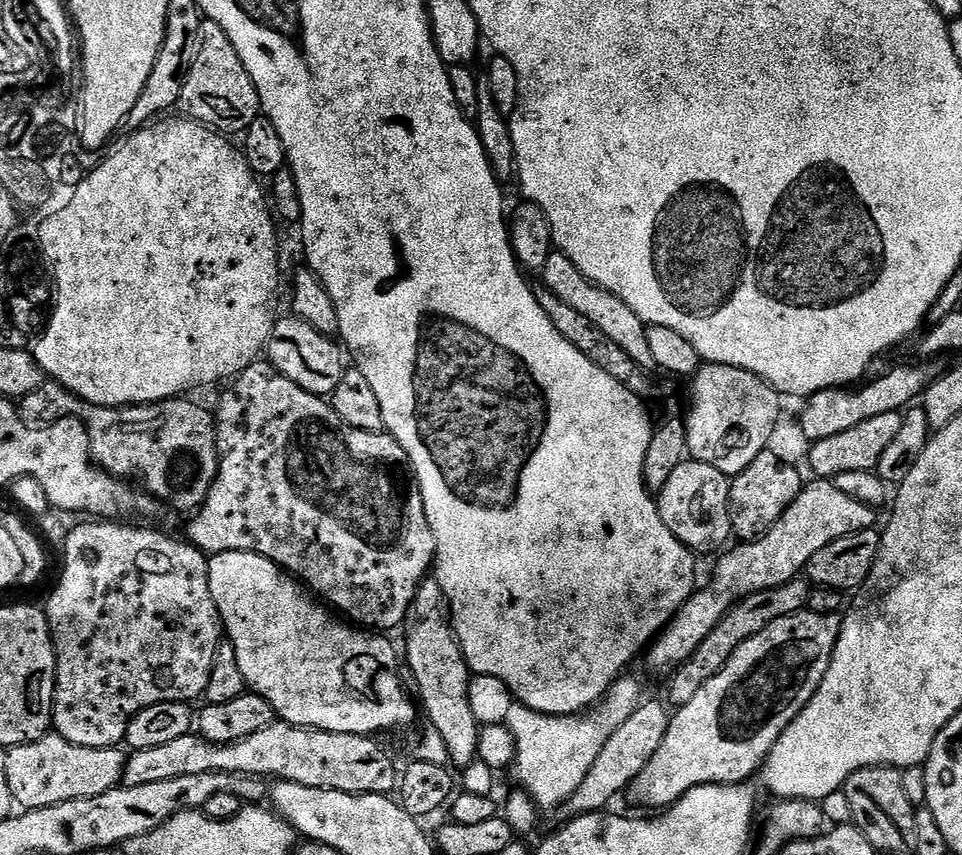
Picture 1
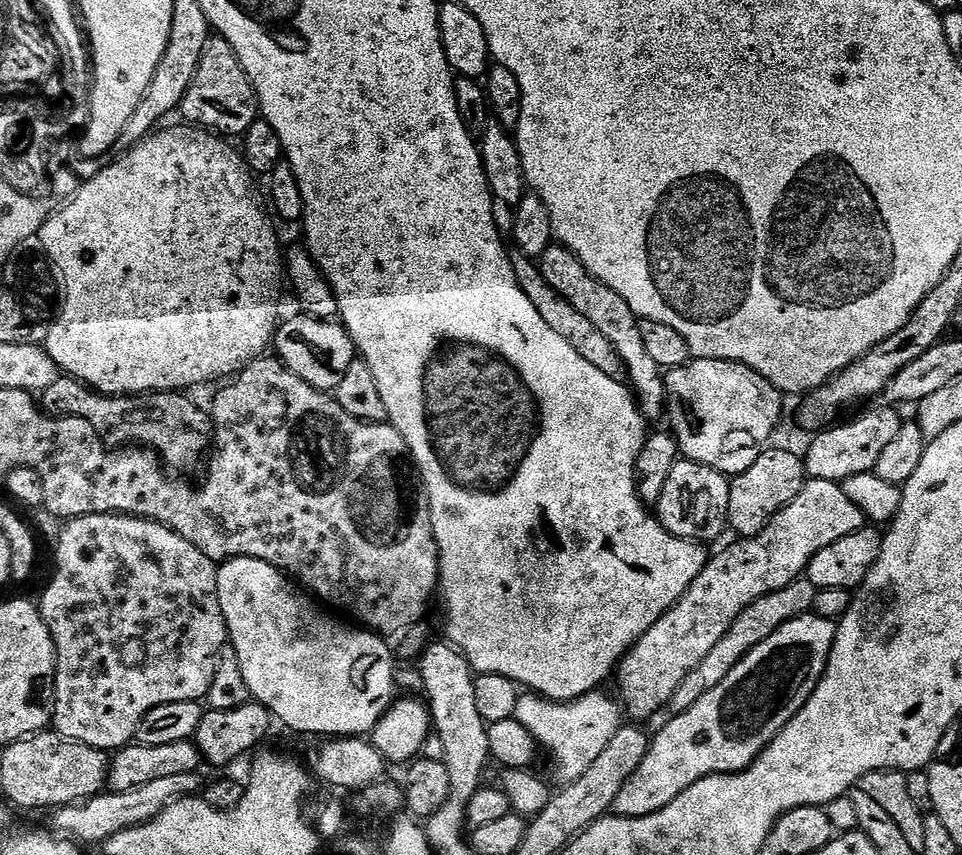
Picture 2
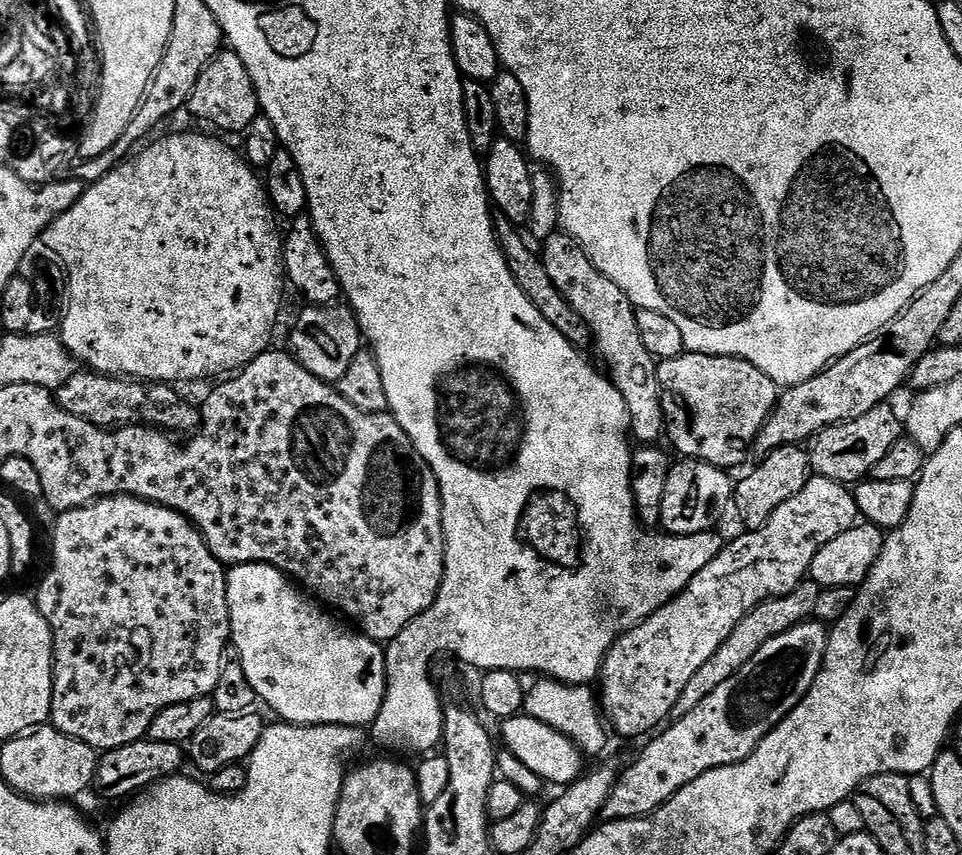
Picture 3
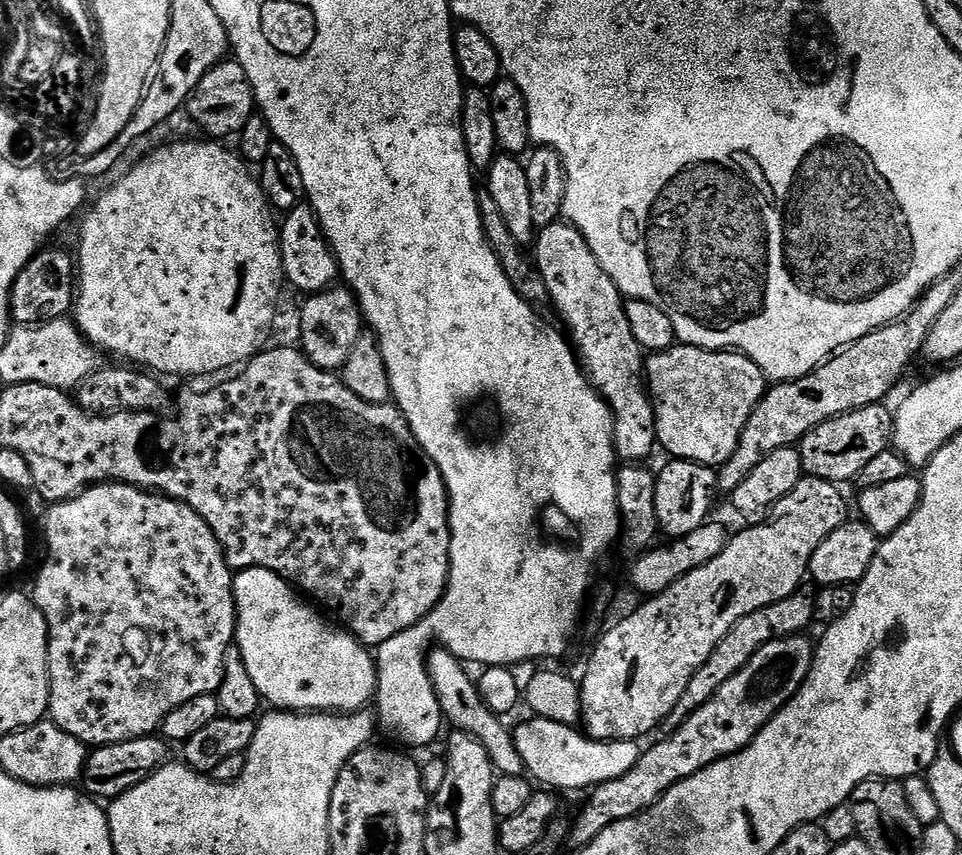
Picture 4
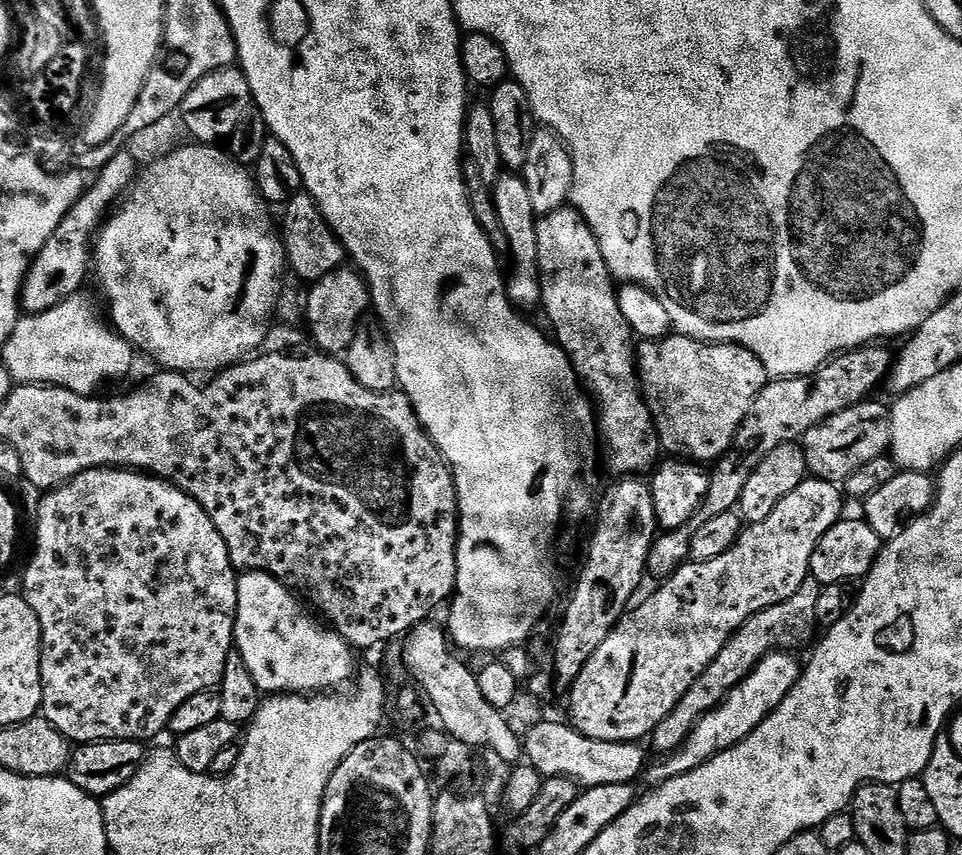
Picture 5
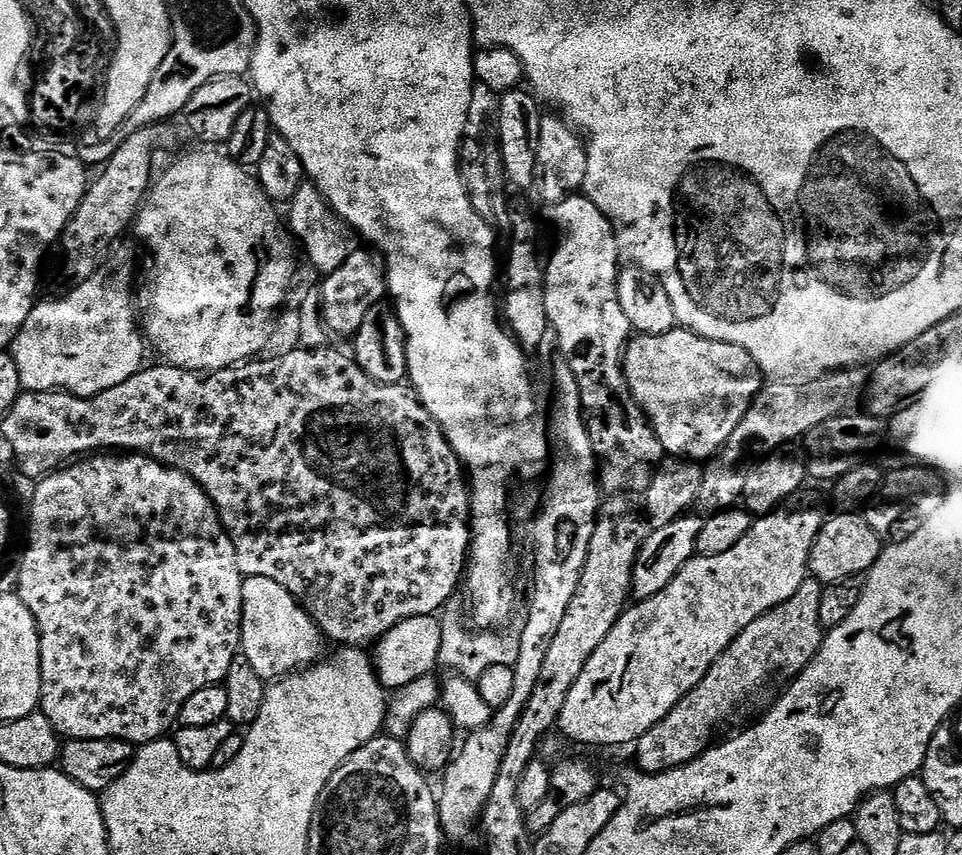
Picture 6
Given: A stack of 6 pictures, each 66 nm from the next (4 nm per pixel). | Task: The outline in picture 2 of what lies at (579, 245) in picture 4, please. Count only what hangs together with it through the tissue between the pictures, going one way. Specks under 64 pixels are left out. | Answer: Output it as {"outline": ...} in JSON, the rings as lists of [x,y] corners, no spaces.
{"outline":[[[553,244],[548,247],[538,258],[538,263],[546,282],[550,282],[550,286],[554,286],[554,290],[558,290],[558,294],[562,294],[566,302],[570,302],[581,314],[590,318],[590,322],[594,322],[594,326],[598,326],[603,336],[610,340],[614,350],[618,350],[628,371],[627,383],[645,421],[663,421],[666,416],[664,372],[656,365],[654,358],[650,358],[650,353],[642,342],[640,320],[630,310],[630,306],[626,306],[626,302],[622,302],[622,296],[610,290],[610,286],[590,275],[586,266],[582,266],[581,260],[564,245]]]}

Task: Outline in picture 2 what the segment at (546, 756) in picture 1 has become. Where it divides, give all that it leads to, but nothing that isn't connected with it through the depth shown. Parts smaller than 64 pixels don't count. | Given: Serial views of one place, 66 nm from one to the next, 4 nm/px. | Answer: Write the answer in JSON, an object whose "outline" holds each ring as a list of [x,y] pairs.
{"outline":[[[605,690],[587,692],[573,700],[548,700],[539,696],[537,692],[525,691],[518,698],[516,715],[514,719],[536,739],[541,749],[548,751],[552,759],[552,768],[560,782],[567,782],[574,778],[582,778],[598,757],[610,738],[618,734],[626,720],[624,705],[615,695],[612,696]]]}

